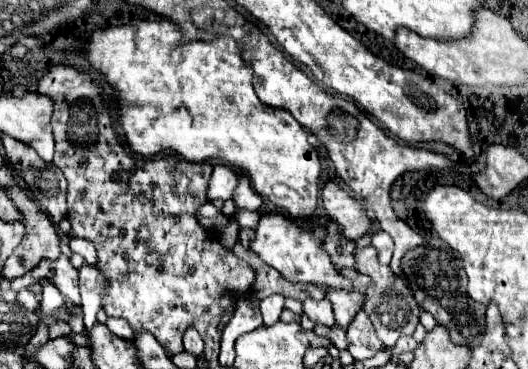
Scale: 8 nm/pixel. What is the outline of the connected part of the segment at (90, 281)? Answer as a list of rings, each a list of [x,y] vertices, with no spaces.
[[[97,266],[79,268],[79,286],[81,286],[81,308],[85,310],[85,328],[91,330],[97,322],[97,312],[103,308],[101,300],[109,288],[109,280]]]

